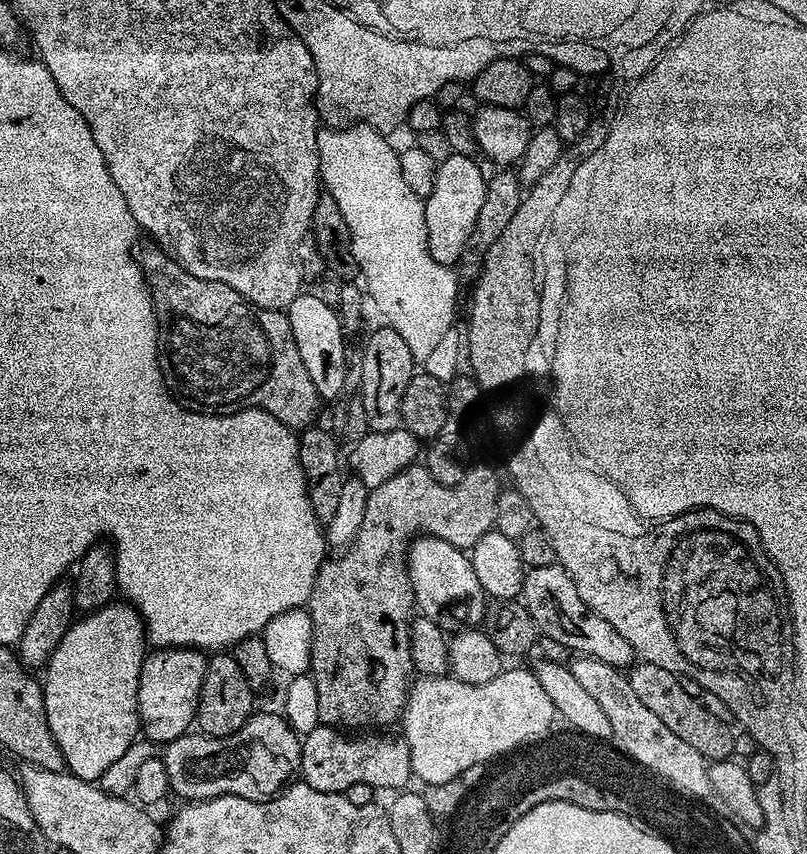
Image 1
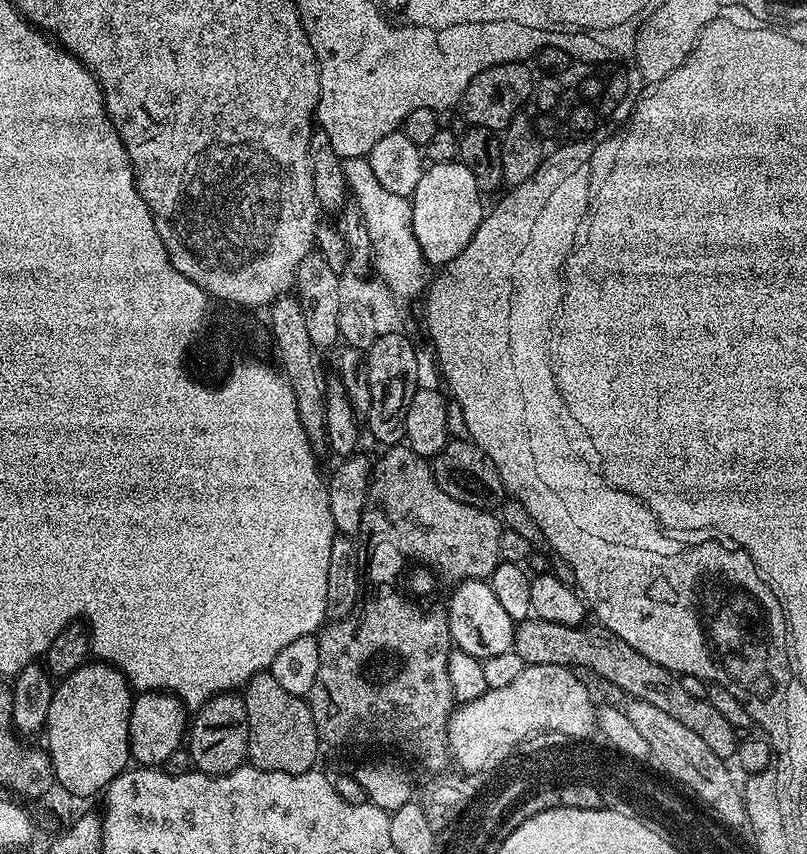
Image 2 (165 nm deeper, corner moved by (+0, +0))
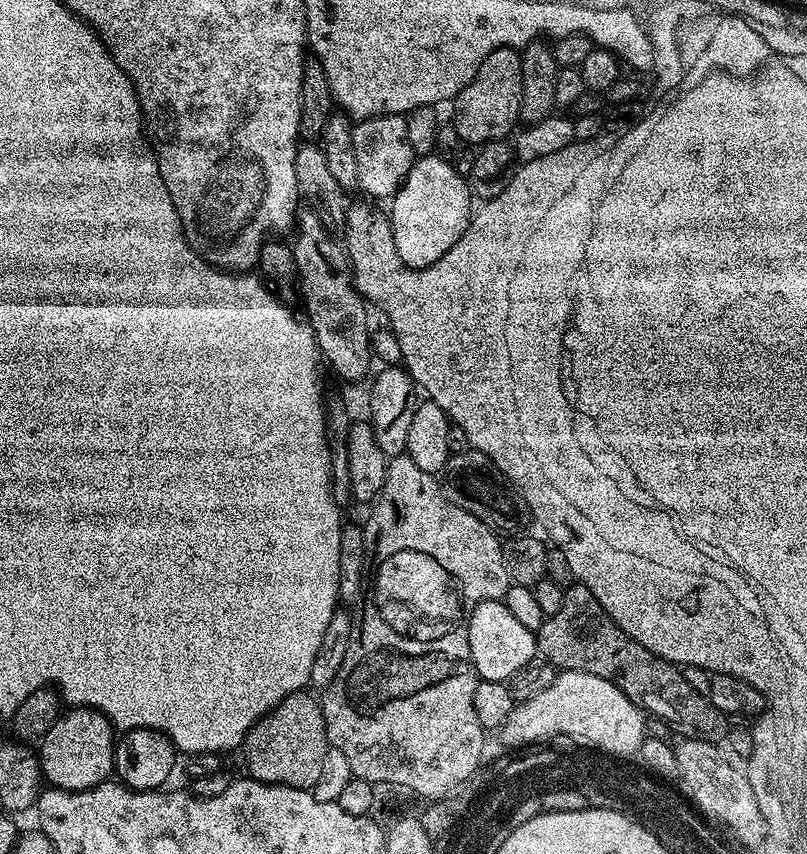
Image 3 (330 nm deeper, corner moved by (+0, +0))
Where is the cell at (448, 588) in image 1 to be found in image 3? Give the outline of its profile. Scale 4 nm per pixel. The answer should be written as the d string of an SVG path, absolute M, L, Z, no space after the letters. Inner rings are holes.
M501 601L482 602L469 614L467 621L472 664L480 680L507 682L537 659L536 633L526 630Z

